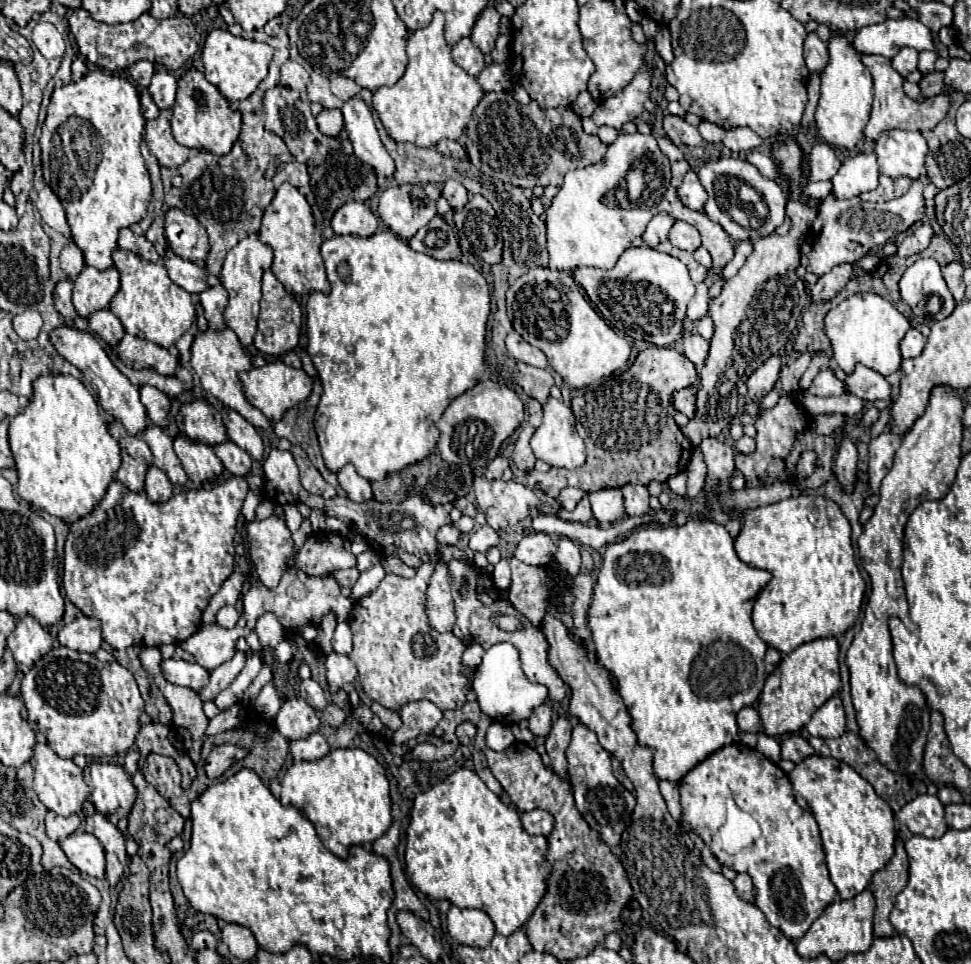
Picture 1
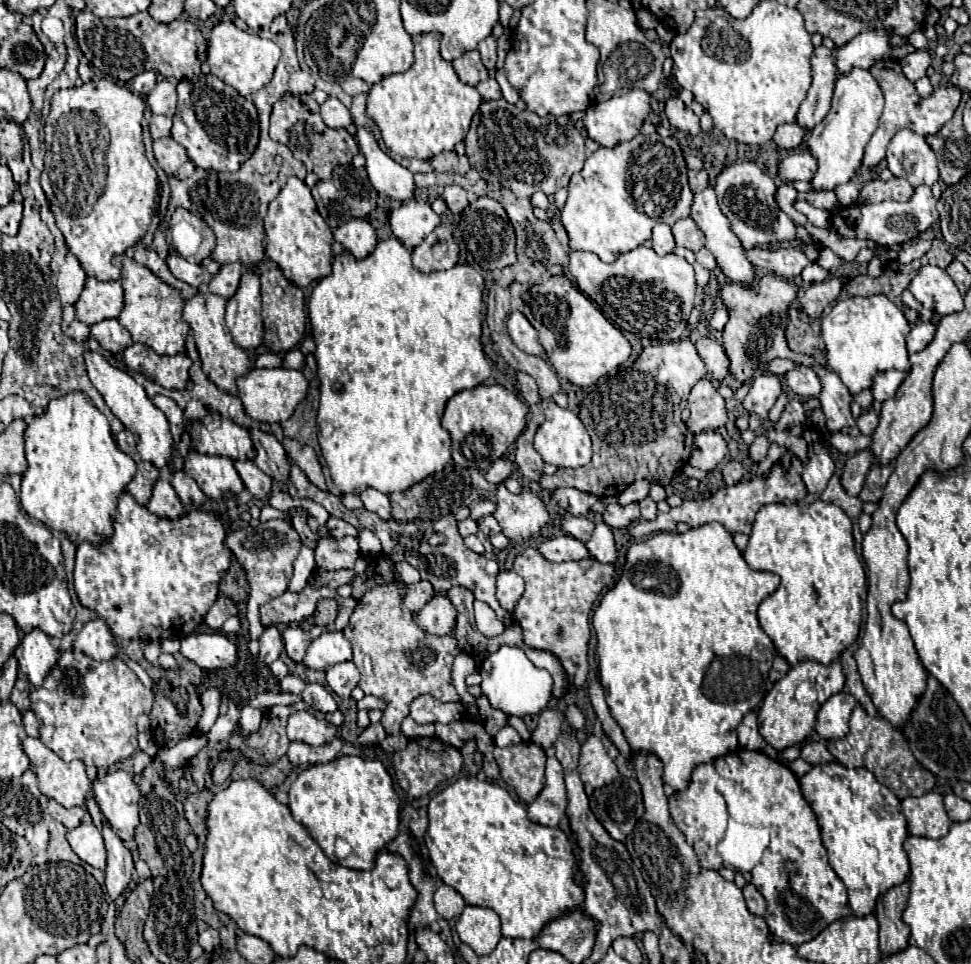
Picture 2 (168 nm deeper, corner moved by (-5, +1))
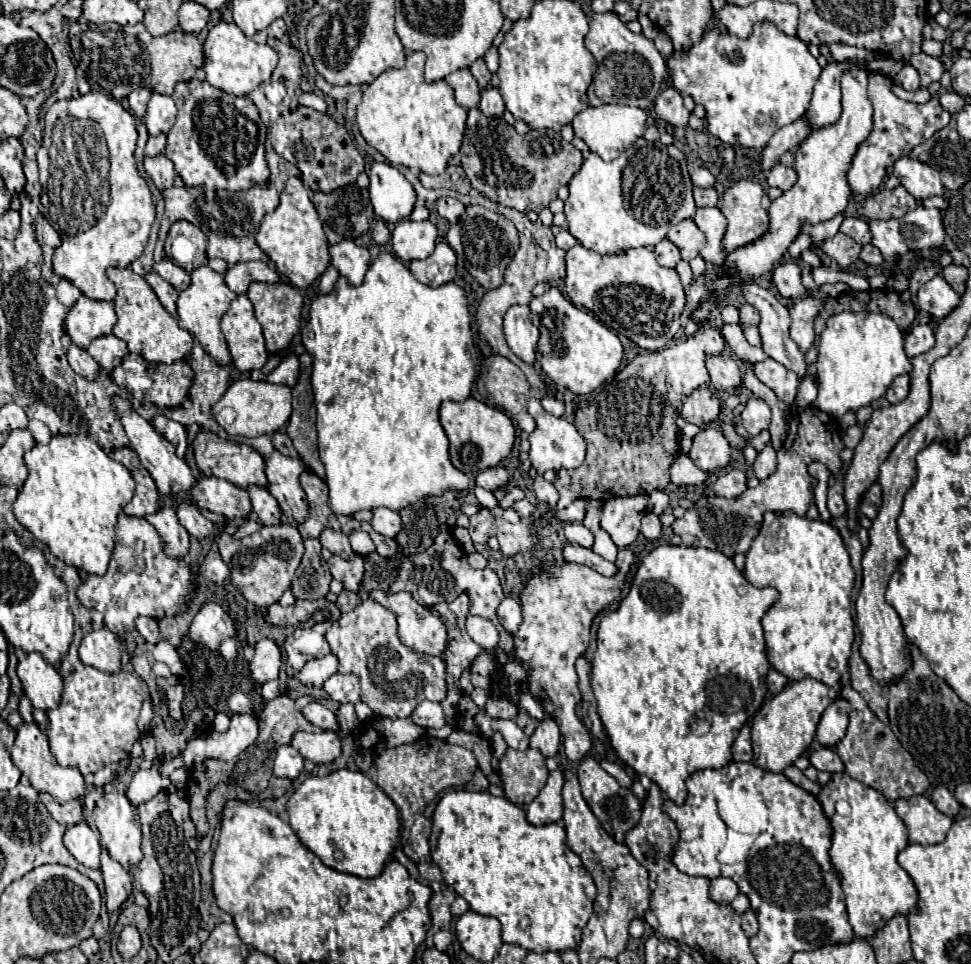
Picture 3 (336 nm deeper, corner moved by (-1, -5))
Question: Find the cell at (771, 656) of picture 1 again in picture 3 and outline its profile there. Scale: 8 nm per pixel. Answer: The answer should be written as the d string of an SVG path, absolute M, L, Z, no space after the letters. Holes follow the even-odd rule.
M772 668L772 670L768 672L766 684L768 684L768 690L770 690L772 694L778 694L778 692L788 684L788 678L786 678L784 674L780 674L780 672L776 672L776 670Z

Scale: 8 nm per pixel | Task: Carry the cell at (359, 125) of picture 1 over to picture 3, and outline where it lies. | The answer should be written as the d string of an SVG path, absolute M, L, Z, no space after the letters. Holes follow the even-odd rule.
M372 162L368 176L374 214L390 224L406 220L416 204L416 192L404 174L390 164Z

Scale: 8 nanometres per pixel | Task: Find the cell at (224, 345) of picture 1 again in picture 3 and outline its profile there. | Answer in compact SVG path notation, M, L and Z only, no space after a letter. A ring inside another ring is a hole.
M208 264L196 268L190 274L190 286L186 290L180 292L176 306L178 306L178 324L180 328L188 330L194 338L198 338L204 344L204 350L212 356L216 356L216 360L220 360L220 364L230 364L230 352L224 340L224 334L220 330L220 320L224 316L224 312L230 308L230 302L236 298L236 294L226 286L224 282L224 274L214 272Z

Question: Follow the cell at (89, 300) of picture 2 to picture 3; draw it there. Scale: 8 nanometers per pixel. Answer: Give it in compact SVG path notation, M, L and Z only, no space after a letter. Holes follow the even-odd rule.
M80 296L64 320L64 332L78 348L88 348L94 338L112 334L116 312L112 302L96 302Z

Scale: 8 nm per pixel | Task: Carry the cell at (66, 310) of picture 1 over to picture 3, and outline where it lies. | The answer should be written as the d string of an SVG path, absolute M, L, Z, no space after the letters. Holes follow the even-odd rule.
M70 344L70 348L68 348L68 362L70 362L72 370L76 374L84 376L86 380L96 380L96 376L100 372L100 366L92 360L92 356L88 356L86 350L76 348L74 344Z

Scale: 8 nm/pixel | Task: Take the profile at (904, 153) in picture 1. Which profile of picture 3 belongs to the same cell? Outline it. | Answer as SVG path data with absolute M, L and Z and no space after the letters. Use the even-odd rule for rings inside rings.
M900 158L896 164L894 164L894 174L900 178L902 186L916 198L916 200L924 200L924 198L930 198L930 196L942 196L946 190L940 182L940 174L918 162L918 160L912 160L912 158Z

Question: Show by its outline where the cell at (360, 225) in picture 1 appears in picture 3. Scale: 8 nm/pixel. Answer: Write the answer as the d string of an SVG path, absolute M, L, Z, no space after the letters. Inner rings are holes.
M342 240L330 246L330 260L350 286L360 286L370 264L370 252L364 246L358 246L354 240Z

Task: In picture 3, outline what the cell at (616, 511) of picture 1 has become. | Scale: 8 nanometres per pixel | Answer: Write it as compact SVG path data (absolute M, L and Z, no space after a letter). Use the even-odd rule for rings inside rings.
M636 494L626 498L612 498L604 502L600 528L610 534L618 548L630 546L640 534L640 520L646 514L648 496Z

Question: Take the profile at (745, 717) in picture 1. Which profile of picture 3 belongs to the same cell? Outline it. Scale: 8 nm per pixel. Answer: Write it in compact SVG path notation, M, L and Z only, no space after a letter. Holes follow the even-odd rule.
M744 724L744 728L740 730L738 738L734 740L734 746L732 746L732 756L734 756L734 762L750 762L750 760L752 760L750 726L746 726L746 724Z

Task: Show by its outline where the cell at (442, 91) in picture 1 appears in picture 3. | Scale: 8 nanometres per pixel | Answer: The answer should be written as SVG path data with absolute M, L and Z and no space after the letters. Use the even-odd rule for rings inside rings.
M412 52L406 60L404 68L388 68L384 70L372 84L364 88L362 102L356 108L356 126L364 140L376 148L390 164L402 164L406 168L418 168L424 174L440 174L444 172L448 160L458 154L464 126L466 126L466 110L460 108L454 100L452 88L438 80L434 84L426 84L422 76L422 52Z

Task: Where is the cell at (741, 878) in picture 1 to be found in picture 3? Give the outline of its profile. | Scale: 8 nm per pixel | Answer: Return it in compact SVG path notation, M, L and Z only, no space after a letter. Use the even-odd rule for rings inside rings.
M746 910L742 914L742 930L746 932L748 938L756 936L756 932L758 932L758 920L756 920L756 914L752 910Z

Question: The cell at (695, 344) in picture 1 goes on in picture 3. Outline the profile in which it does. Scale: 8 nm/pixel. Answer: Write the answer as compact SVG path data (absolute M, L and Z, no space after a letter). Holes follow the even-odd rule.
M724 354L708 356L706 366L708 366L708 372L710 372L712 386L718 392L730 392L730 390L734 390L734 388L740 386L742 372L740 372L740 368L738 368L738 364L736 364L734 358L724 356Z

